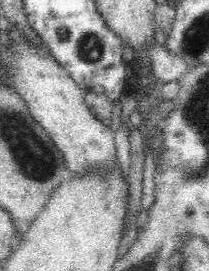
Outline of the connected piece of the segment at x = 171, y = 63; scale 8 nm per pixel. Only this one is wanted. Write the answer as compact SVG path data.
M152 43L145 52L151 62L153 78L157 82L176 81L189 67L181 56L171 53L167 47L162 47L159 43Z

